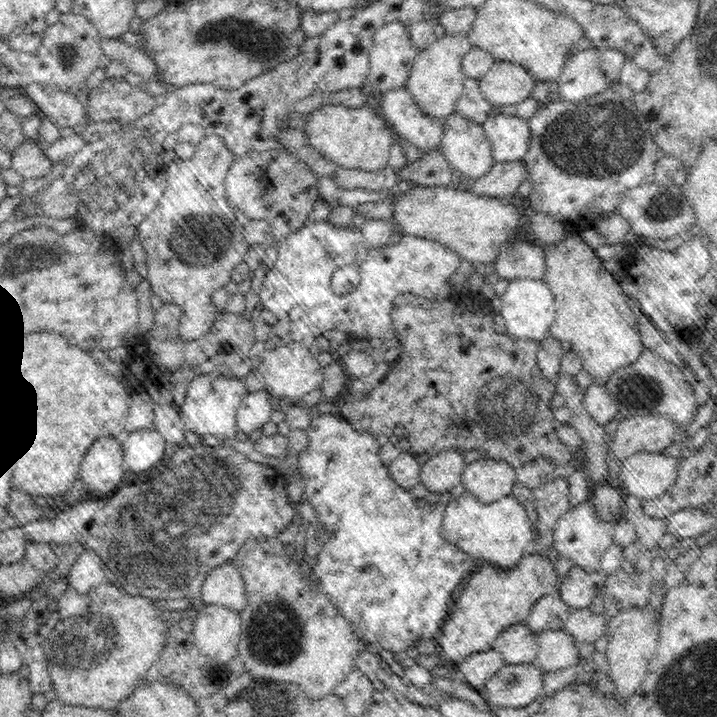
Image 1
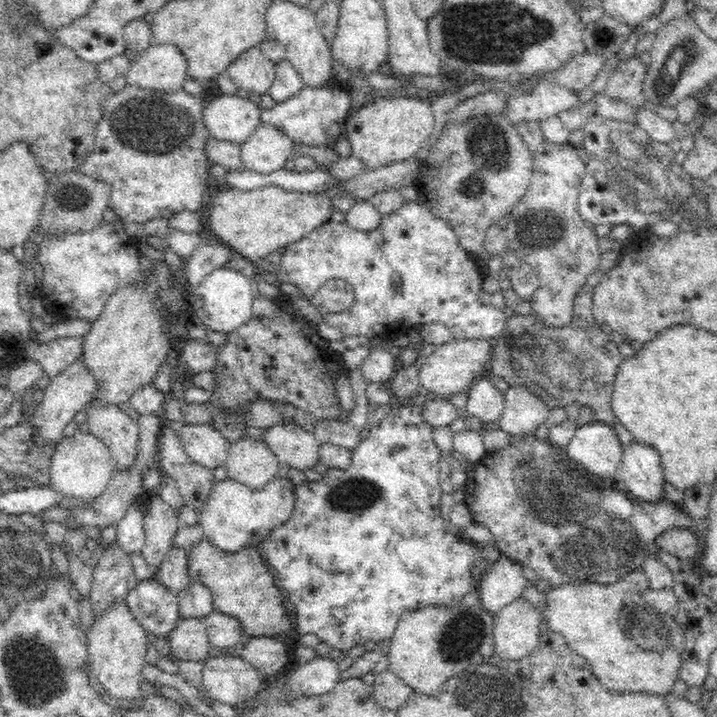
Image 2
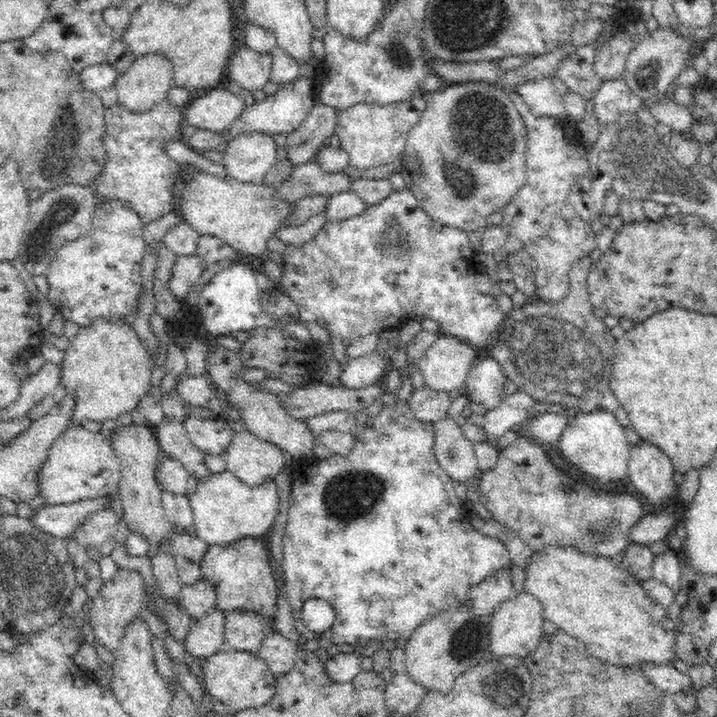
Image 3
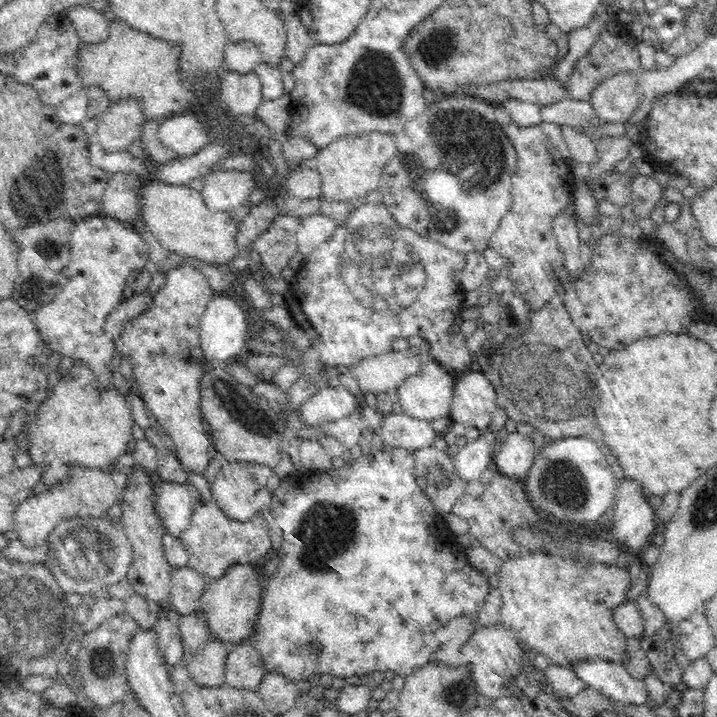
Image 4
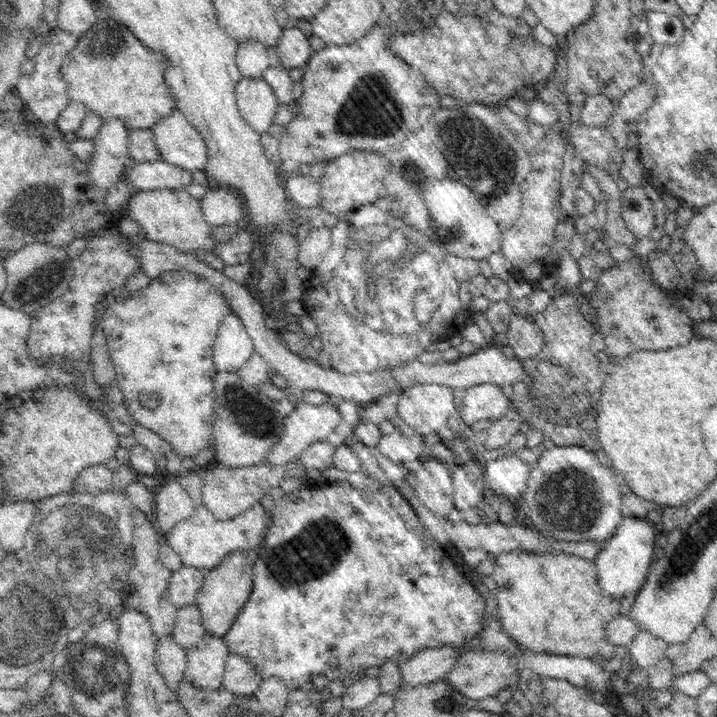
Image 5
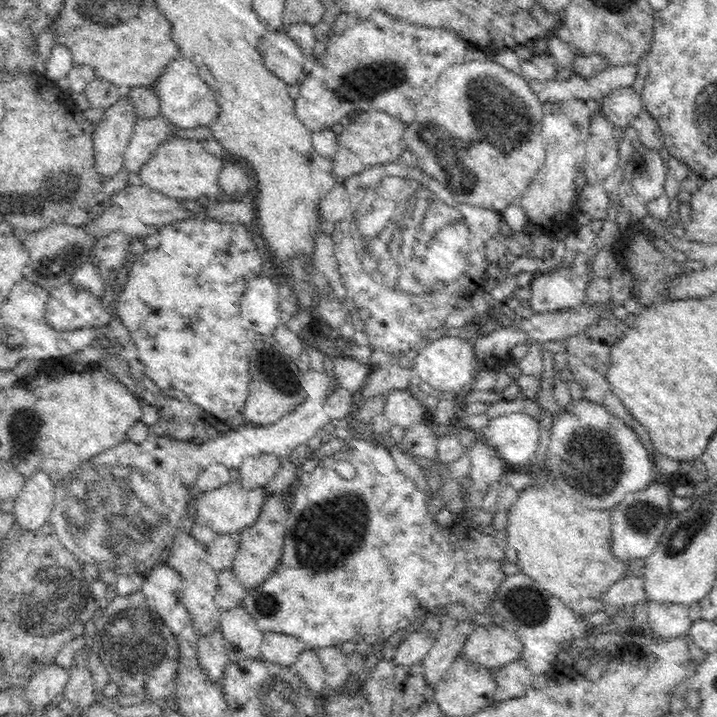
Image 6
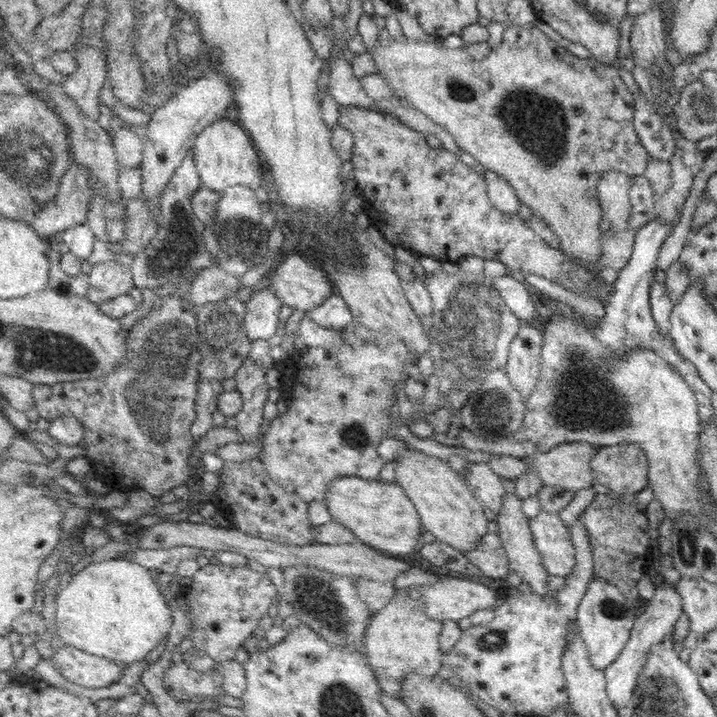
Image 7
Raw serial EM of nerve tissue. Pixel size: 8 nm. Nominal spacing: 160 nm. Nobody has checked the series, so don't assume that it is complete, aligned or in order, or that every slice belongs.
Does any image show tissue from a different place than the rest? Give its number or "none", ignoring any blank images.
7

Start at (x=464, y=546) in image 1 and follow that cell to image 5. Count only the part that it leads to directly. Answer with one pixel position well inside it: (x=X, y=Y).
(x=203, y=543)

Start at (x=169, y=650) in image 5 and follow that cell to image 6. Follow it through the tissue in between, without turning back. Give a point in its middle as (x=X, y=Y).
(x=212, y=654)

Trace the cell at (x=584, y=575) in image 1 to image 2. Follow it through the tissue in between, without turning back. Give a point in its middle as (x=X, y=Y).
(x=173, y=574)

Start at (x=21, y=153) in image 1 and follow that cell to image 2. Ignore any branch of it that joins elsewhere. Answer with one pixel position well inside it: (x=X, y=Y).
(x=707, y=157)

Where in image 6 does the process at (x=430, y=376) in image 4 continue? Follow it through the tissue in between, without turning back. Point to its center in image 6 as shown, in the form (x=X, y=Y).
(x=449, y=365)

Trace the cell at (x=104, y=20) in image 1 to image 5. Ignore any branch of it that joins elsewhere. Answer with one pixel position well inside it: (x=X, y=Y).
(x=561, y=0)

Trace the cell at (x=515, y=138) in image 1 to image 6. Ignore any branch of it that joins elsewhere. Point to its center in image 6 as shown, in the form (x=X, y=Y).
(x=186, y=99)

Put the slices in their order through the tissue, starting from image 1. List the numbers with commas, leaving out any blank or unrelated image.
1, 2, 3, 4, 5, 6

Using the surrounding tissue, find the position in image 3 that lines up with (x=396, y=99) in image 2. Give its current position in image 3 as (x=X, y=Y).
(x=391, y=86)

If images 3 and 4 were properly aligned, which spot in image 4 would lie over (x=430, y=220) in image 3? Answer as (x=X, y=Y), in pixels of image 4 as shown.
(x=414, y=240)

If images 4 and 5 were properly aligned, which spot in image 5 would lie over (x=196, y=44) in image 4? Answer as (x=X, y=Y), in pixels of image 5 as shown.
(x=202, y=49)

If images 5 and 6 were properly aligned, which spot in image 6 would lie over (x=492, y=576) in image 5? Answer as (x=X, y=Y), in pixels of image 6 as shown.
(x=516, y=527)

